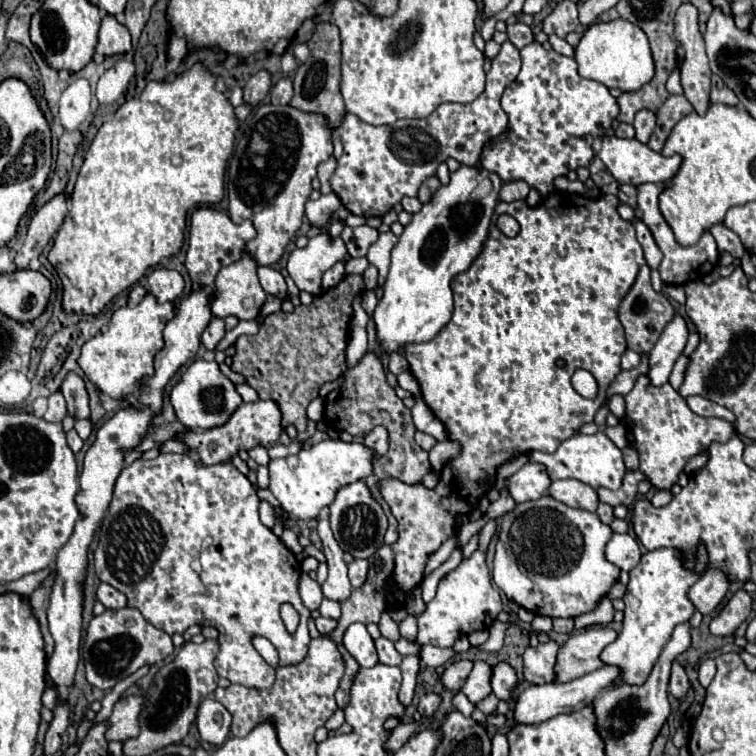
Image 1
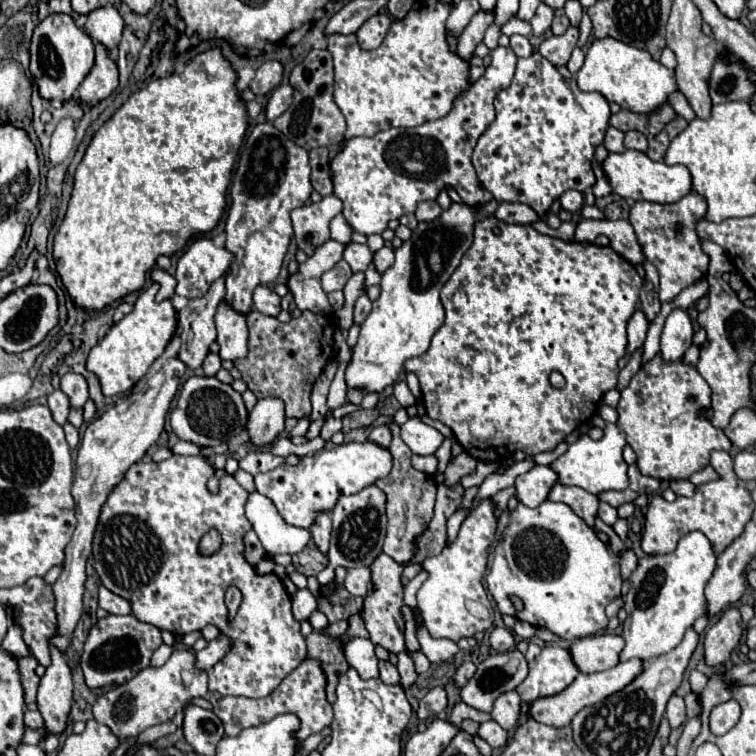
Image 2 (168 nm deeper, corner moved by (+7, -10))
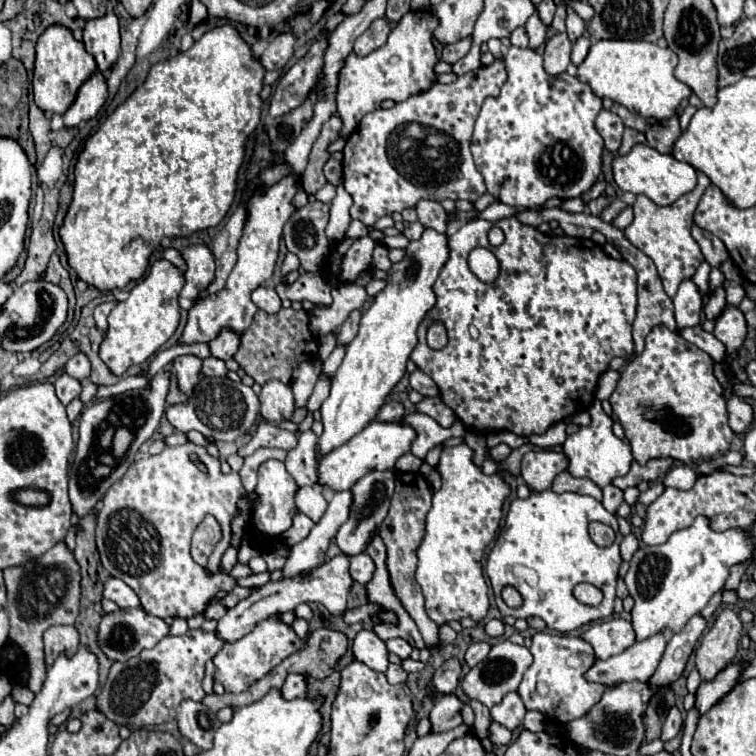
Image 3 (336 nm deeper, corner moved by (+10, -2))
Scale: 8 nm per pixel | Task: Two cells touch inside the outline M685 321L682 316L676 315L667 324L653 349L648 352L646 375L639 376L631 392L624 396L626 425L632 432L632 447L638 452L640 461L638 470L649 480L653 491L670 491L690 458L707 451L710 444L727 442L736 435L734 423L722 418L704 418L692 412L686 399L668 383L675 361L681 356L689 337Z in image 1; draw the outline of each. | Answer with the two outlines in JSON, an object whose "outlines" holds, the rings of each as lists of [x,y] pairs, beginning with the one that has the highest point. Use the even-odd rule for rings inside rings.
{"outlines":[[[[676,315],[648,352],[646,378],[653,387],[663,386],[669,381],[675,361],[681,356],[689,337],[685,321],[682,316]]],[[[646,375],[639,376],[624,398],[626,425],[632,432],[632,447],[638,452],[640,461],[638,470],[649,480],[653,491],[670,491],[690,458],[707,451],[710,444],[727,442],[736,435],[734,423],[722,418],[698,416],[669,383],[653,387]]]]}

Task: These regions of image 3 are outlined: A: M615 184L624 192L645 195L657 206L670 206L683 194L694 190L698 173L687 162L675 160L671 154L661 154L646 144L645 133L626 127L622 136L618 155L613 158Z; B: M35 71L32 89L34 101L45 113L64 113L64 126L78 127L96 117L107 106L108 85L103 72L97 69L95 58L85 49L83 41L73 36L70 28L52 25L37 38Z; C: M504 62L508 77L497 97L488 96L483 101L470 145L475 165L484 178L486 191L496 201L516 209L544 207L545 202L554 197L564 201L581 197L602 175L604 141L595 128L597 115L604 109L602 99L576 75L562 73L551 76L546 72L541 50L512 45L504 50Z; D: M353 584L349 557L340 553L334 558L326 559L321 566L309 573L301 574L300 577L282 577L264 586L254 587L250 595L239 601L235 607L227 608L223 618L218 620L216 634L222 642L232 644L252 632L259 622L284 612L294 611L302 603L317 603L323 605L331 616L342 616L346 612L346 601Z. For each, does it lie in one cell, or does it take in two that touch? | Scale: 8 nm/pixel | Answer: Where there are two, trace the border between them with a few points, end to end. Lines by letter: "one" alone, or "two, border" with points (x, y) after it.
A: two, border (645, 144), (636, 143), (627, 153), (618, 155)
B: two, border (96, 69), (80, 84), (75, 97), (64, 112)
C: one
D: one

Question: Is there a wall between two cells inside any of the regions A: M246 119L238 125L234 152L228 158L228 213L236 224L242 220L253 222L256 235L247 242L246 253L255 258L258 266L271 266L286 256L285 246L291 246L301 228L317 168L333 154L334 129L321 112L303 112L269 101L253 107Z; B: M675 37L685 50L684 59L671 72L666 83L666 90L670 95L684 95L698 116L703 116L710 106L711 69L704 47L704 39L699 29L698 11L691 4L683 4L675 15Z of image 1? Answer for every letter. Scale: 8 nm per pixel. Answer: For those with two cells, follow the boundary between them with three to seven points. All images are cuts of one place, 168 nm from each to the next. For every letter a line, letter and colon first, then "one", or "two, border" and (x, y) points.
A: one
B: two, border (679, 66), (679, 83), (682, 88), (682, 94)

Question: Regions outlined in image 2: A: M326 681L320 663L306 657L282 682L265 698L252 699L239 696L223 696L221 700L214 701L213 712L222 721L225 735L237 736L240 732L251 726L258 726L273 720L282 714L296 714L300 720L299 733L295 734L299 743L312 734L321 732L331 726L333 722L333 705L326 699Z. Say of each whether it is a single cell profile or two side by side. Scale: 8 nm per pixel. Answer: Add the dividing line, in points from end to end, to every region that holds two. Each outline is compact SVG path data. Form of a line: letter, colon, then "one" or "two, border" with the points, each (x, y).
A: one

